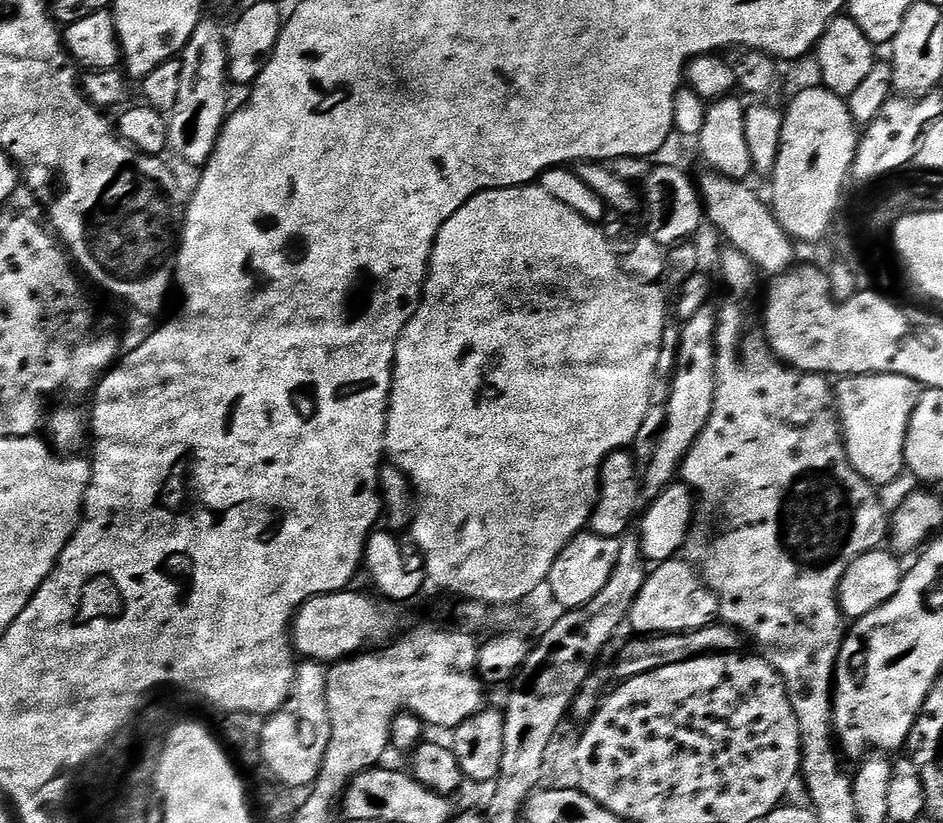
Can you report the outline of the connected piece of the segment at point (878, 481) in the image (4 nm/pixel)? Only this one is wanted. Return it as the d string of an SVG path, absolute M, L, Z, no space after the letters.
M881 372L845 376L835 385L834 395L840 413L844 445L854 470L858 470L862 478L877 486L883 486L892 484L900 475L905 475L906 434L921 391L922 385L914 382L914 378Z

